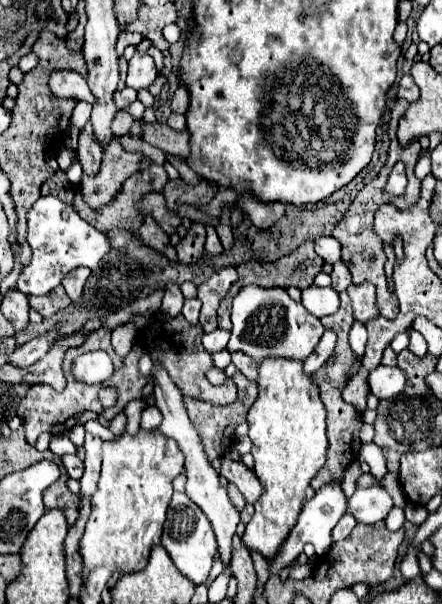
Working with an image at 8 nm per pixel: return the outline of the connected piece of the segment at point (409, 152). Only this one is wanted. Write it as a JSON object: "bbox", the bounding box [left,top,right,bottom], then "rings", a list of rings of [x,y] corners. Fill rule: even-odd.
{"bbox":[332,100,420,318],"rings":[[[396,100],[392,112],[390,112],[390,124],[388,124],[388,134],[390,134],[390,148],[388,148],[388,160],[386,164],[382,166],[382,170],[378,172],[378,176],[374,180],[370,180],[360,192],[358,196],[354,198],[352,206],[348,208],[348,212],[344,214],[344,218],[336,224],[336,228],[332,230],[332,236],[342,244],[342,262],[350,268],[352,272],[352,282],[354,284],[362,284],[364,280],[376,284],[378,288],[378,306],[380,306],[380,314],[384,318],[394,318],[398,314],[398,298],[388,292],[388,286],[386,286],[386,274],[384,274],[384,264],[386,264],[386,254],[382,250],[382,240],[376,236],[374,228],[372,228],[372,220],[374,220],[374,210],[378,208],[378,204],[384,202],[386,198],[386,180],[388,180],[388,174],[392,170],[392,166],[398,162],[398,160],[410,160],[410,182],[416,182],[416,188],[412,188],[410,184],[410,194],[412,194],[412,200],[418,198],[418,192],[420,192],[420,184],[418,184],[418,178],[414,176],[414,164],[418,162],[418,154],[420,154],[420,144],[418,142],[412,142],[412,146],[400,146],[398,138],[396,138],[396,126],[398,126],[398,120],[400,116],[404,114],[408,102],[404,100]],[[416,178],[416,180],[414,180]],[[374,252],[374,256],[372,256]]]}

